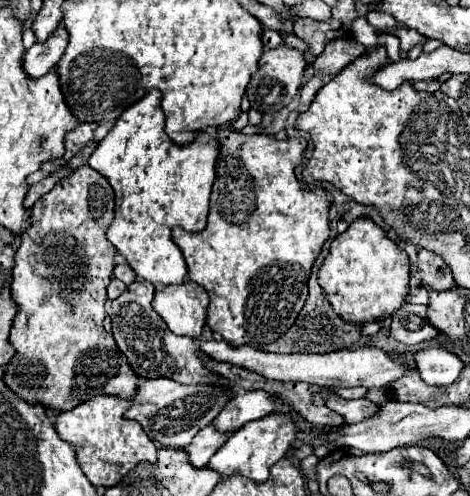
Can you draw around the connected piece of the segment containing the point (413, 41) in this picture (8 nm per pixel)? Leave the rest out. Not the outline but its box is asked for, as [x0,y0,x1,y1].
[387,28,427,52]

